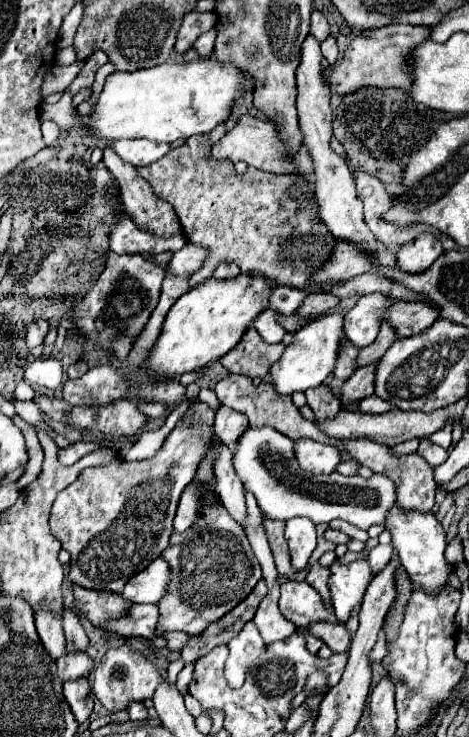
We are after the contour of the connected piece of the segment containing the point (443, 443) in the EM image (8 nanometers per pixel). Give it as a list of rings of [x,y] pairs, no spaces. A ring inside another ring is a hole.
[[[448,423],[442,431],[436,431],[430,439],[432,439],[436,445],[440,445],[440,447],[448,449],[448,447],[452,445],[452,423]]]

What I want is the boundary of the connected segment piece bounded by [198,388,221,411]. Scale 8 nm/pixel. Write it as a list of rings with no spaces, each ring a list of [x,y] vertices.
[[[202,388],[198,394],[198,400],[207,403],[215,411],[218,410],[221,405],[214,390],[210,388]]]

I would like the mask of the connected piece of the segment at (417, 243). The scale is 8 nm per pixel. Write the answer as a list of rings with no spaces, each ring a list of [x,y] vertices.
[[[420,233],[414,241],[404,243],[396,251],[396,263],[402,271],[420,273],[428,269],[442,253],[442,243],[432,233]]]

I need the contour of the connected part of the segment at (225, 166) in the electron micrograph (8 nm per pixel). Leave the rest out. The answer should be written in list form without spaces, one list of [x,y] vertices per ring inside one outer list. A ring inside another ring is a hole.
[[[224,123],[212,129],[208,135],[198,135],[186,139],[184,145],[168,151],[160,161],[138,169],[138,175],[144,177],[154,193],[168,201],[184,229],[184,235],[190,243],[200,245],[208,249],[208,257],[204,259],[204,265],[200,271],[194,271],[188,277],[188,285],[194,287],[202,283],[204,279],[212,277],[212,271],[216,269],[218,263],[222,261],[236,261],[242,271],[252,271],[260,273],[266,279],[274,281],[276,285],[286,285],[286,287],[306,287],[312,283],[312,277],[318,269],[322,269],[324,263],[330,261],[338,239],[328,233],[328,227],[320,219],[320,209],[316,205],[316,195],[314,195],[314,185],[300,175],[276,175],[260,169],[248,167],[246,173],[236,173],[232,161],[216,161],[212,157],[212,145],[224,135]],[[290,187],[300,189],[298,197],[288,197]]]

